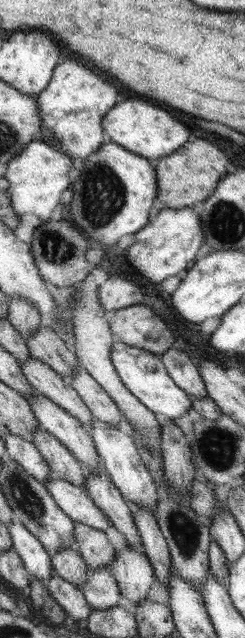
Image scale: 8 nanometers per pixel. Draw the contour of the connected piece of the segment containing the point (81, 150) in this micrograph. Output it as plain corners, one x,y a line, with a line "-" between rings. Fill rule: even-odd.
67,60
57,63
48,87
35,97
39,101
39,113
43,120
36,140
49,142
49,145
57,146
57,149
68,152
73,158
85,159
109,142
102,129
102,120
118,103
119,90
107,80
99,78
99,74
93,70
85,68
81,62

